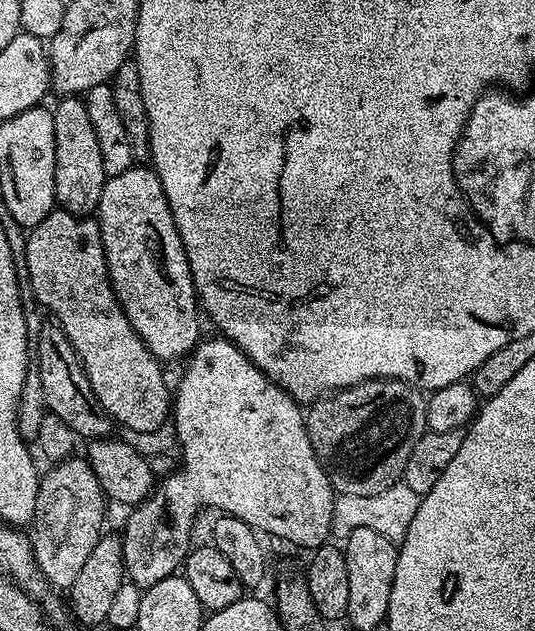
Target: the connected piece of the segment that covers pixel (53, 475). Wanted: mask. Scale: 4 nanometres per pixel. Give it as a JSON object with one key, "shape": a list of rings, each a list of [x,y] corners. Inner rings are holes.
{"shape":[[[72,455],[66,461],[52,464],[48,473],[44,472],[39,479],[35,515],[29,525],[31,550],[39,568],[39,574],[44,577],[52,590],[70,591],[81,566],[89,560],[93,547],[97,547],[99,538],[104,536],[103,529],[103,488],[97,483],[97,475],[93,475],[93,467],[82,456]]]}

